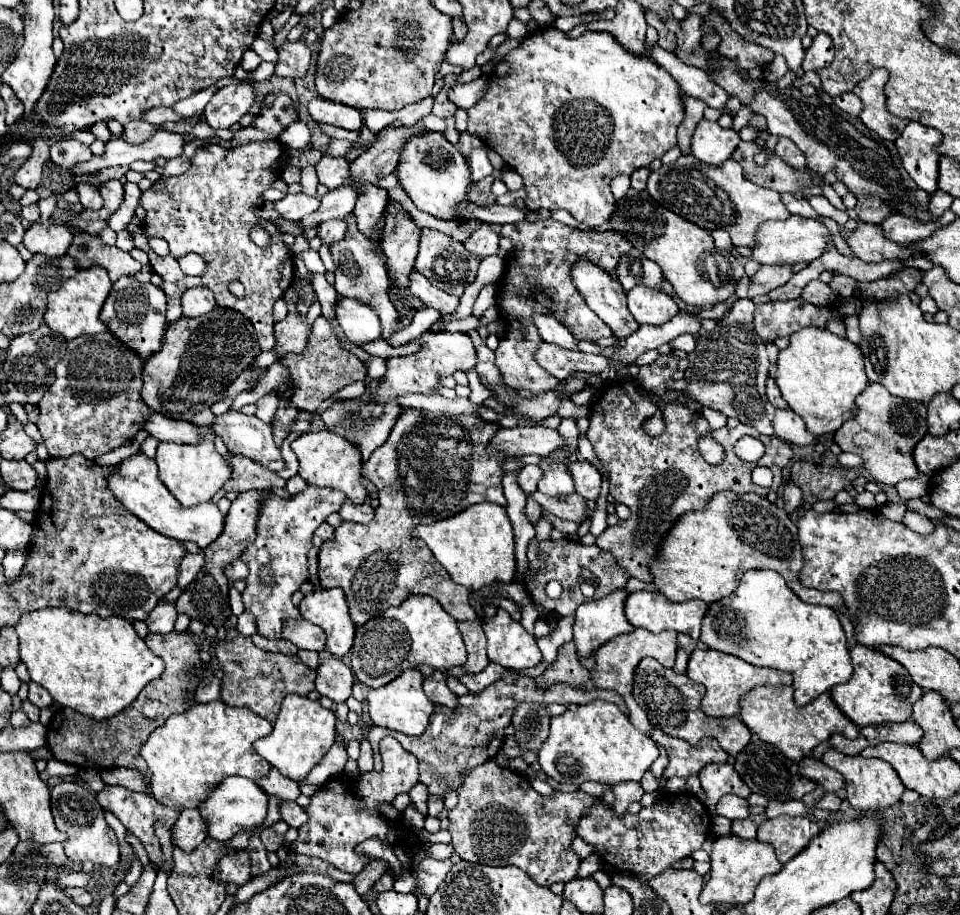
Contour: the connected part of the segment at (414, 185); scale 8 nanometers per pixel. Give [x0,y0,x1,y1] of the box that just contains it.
[396,131,470,221]

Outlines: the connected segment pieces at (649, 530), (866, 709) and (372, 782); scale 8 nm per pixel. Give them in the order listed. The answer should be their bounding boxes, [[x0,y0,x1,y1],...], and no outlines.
[[586,355,792,581],[830,645,922,727],[290,737,418,875]]

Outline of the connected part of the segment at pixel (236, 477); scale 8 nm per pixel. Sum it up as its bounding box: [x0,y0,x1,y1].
[223,455,286,493]

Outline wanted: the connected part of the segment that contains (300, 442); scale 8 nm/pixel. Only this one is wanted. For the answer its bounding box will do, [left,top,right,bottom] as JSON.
[290,431,366,505]

